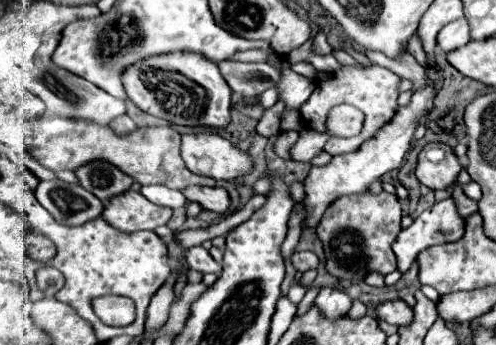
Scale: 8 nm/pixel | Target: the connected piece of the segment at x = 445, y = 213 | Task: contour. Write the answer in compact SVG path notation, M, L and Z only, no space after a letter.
M452 197L434 203L426 211L428 217L426 215L416 217L408 229L400 231L400 235L392 245L398 259L398 269L402 273L410 269L410 265L416 261L422 249L438 243L458 241L464 233L464 219L460 217L456 201Z

